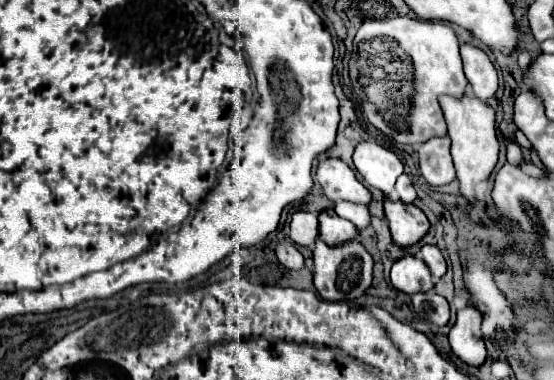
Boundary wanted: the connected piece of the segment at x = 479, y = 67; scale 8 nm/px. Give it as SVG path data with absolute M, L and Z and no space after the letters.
M463 44L461 46L461 58L463 58L465 76L467 76L473 92L475 92L475 96L481 100L489 100L499 88L497 70L491 64L489 56L471 44Z

